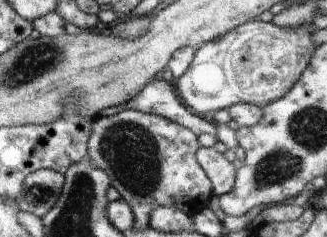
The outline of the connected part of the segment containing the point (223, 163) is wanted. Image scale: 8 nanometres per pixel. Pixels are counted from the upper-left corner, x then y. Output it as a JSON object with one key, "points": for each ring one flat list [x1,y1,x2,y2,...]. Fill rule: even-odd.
{"points":[[201,146,195,158,209,177,213,196,220,197,233,188,236,179,235,164,227,161,223,153,219,153,215,147]]}

